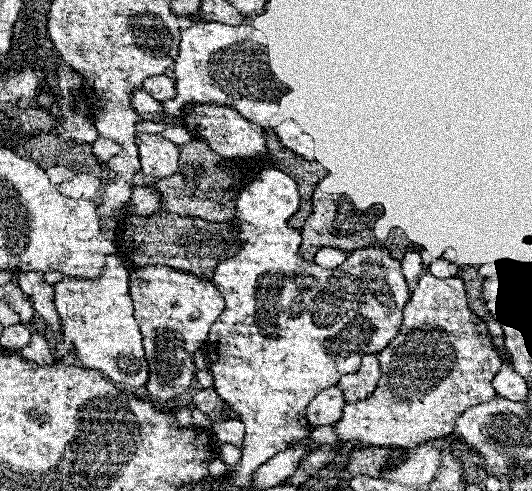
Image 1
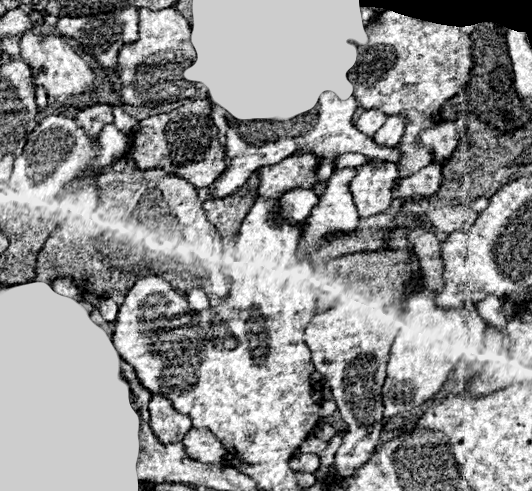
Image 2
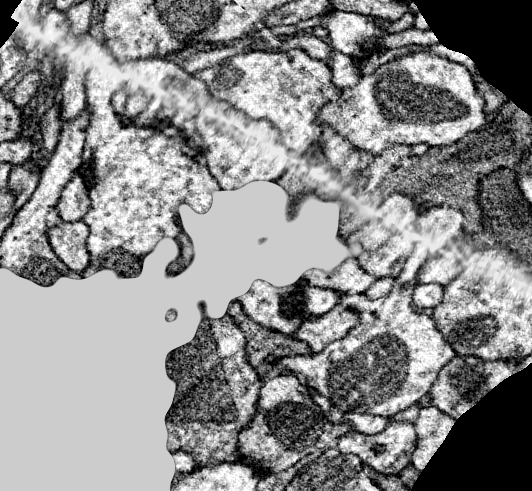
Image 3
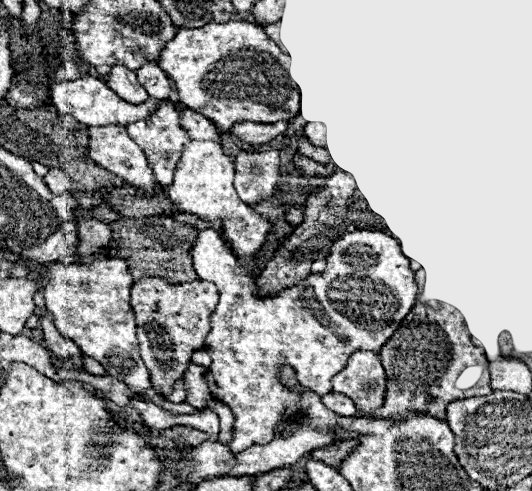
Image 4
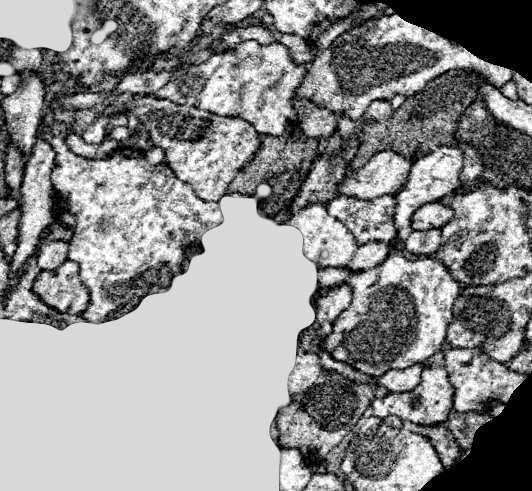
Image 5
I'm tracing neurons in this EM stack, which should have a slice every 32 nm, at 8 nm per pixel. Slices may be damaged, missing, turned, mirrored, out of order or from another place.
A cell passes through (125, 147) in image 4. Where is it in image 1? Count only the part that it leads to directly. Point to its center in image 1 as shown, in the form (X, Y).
(104, 149)

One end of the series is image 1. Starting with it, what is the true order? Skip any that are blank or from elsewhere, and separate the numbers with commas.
1, 2, 3, 5, 4

